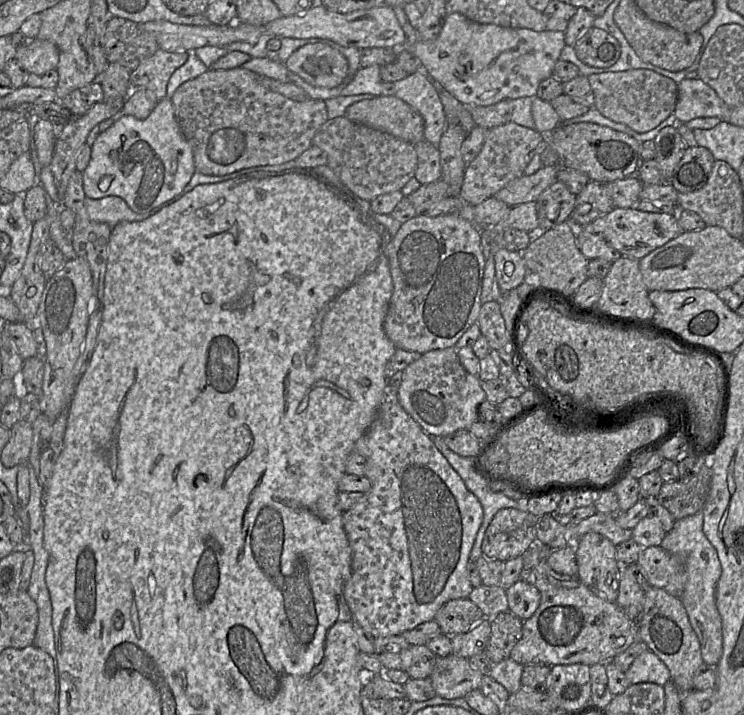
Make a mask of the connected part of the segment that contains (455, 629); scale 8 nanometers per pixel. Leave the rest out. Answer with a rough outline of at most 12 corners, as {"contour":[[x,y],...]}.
{"contour":[[469,598],[446,602],[434,620],[442,634],[468,632],[483,617]]}

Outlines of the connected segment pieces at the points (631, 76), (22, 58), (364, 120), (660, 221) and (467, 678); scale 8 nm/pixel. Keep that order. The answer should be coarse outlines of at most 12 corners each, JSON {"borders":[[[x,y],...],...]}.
{"borders":[[[647,69],[588,76],[594,107],[644,133],[674,115],[678,85]],[[33,39],[16,49],[28,73],[56,69],[59,50],[50,41]],[[394,95],[353,103],[344,116],[413,145],[422,116]],[[615,207],[584,226],[642,259],[684,232],[678,214]],[[437,658],[429,680],[437,696],[464,698],[483,676],[467,658]]]}

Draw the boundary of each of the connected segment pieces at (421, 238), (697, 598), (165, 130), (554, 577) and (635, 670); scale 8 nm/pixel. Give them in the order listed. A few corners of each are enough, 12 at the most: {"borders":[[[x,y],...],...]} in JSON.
{"borders":[[[418,214],[387,246],[398,349],[454,347],[477,323],[481,229]],[[703,512],[675,521],[660,546],[684,568],[680,597],[705,664],[723,652],[722,567]],[[166,97],[146,119],[117,116],[91,148],[86,197],[136,213],[196,171]],[[534,568],[540,605],[509,658],[611,661],[637,621],[578,576]],[[650,649],[625,672],[630,684],[671,680],[666,664]]]}

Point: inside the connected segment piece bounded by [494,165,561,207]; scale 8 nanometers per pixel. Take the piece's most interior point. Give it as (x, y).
(527, 188)

